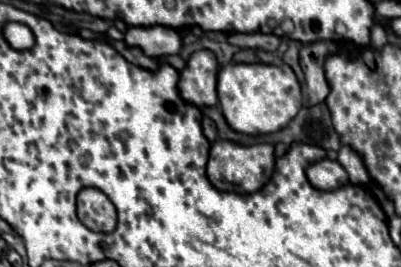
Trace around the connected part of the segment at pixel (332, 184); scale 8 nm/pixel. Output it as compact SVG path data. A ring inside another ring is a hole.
M324 159L324 161L310 165L306 169L306 175L314 187L324 189L324 191L332 191L348 183L346 169L338 161L332 161L332 159Z

